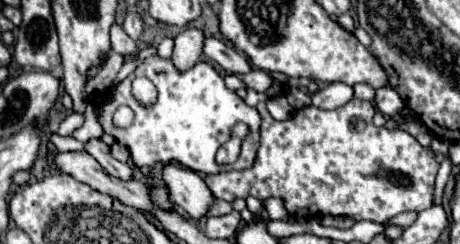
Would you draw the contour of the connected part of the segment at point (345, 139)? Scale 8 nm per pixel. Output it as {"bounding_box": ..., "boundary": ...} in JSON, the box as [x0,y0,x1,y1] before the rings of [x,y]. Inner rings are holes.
{"bounding_box":[204,100,438,222],"boundary":[[[350,100],[348,104],[322,110],[316,106],[300,108],[292,114],[292,118],[278,122],[270,116],[264,102],[258,102],[258,112],[262,116],[260,128],[260,148],[256,154],[256,162],[248,170],[232,170],[224,174],[210,174],[204,178],[206,186],[220,200],[234,202],[234,198],[254,196],[258,200],[268,200],[272,196],[282,198],[286,210],[294,218],[312,218],[316,214],[352,214],[358,220],[386,222],[388,218],[416,210],[422,212],[434,204],[434,178],[438,172],[438,162],[434,158],[432,148],[422,146],[414,136],[400,128],[384,128],[374,126],[374,106],[368,100]]]}

